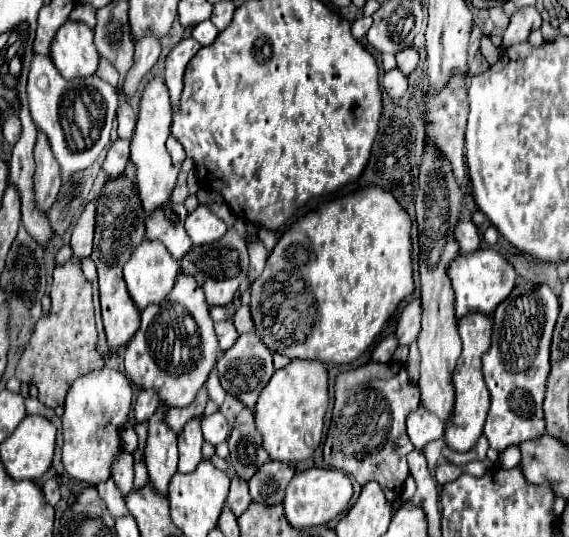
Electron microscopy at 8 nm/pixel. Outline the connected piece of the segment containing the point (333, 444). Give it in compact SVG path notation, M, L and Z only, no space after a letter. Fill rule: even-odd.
M365 363L353 371L339 373L335 379L333 423L347 423L347 433L337 433L337 429L331 425L325 439L325 463L331 469L341 469L355 477L355 481L361 485L367 481L377 481L385 497L395 501L401 495L403 481L409 475L405 457L413 451L413 443L405 433L405 419L417 409L419 401L419 387L417 383L411 383L403 363ZM395 445L397 449L393 449Z

